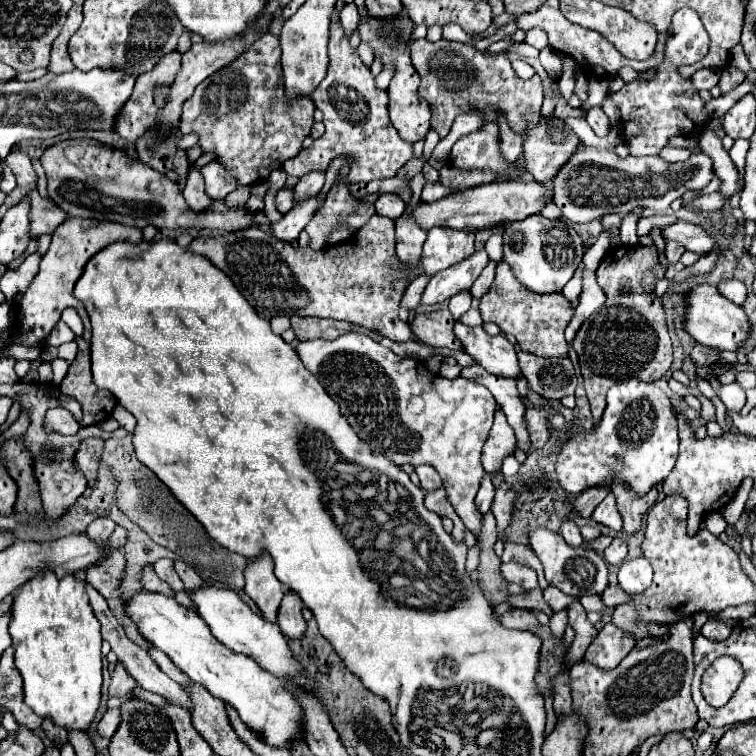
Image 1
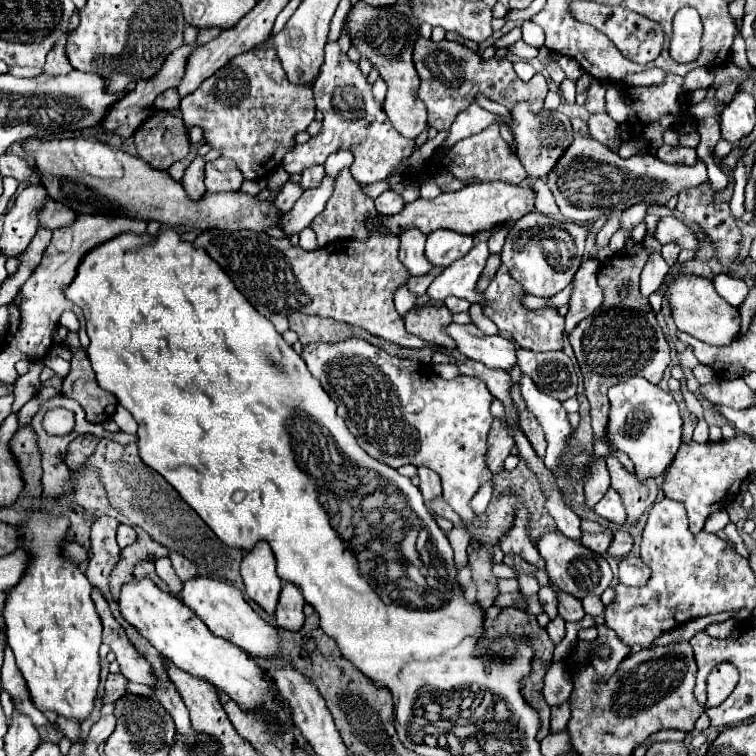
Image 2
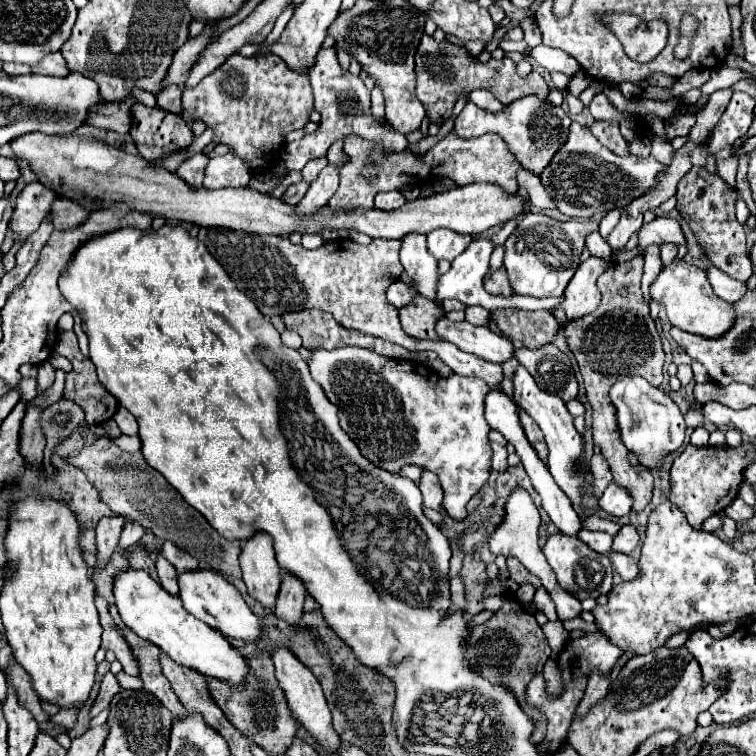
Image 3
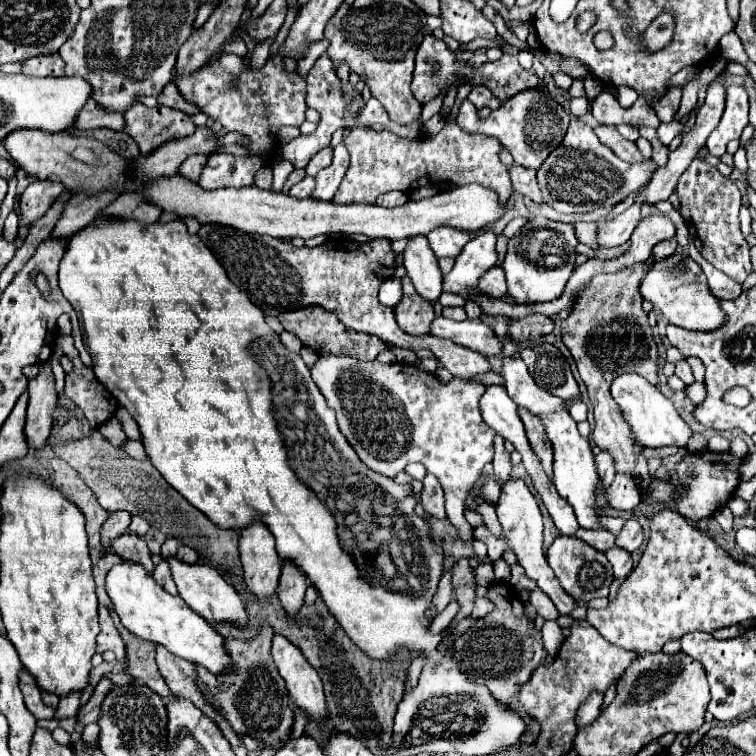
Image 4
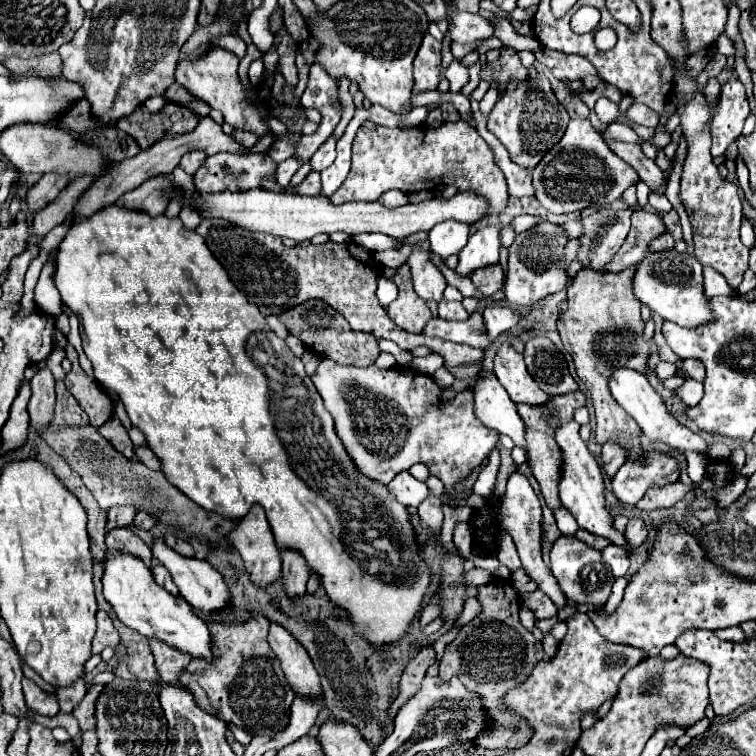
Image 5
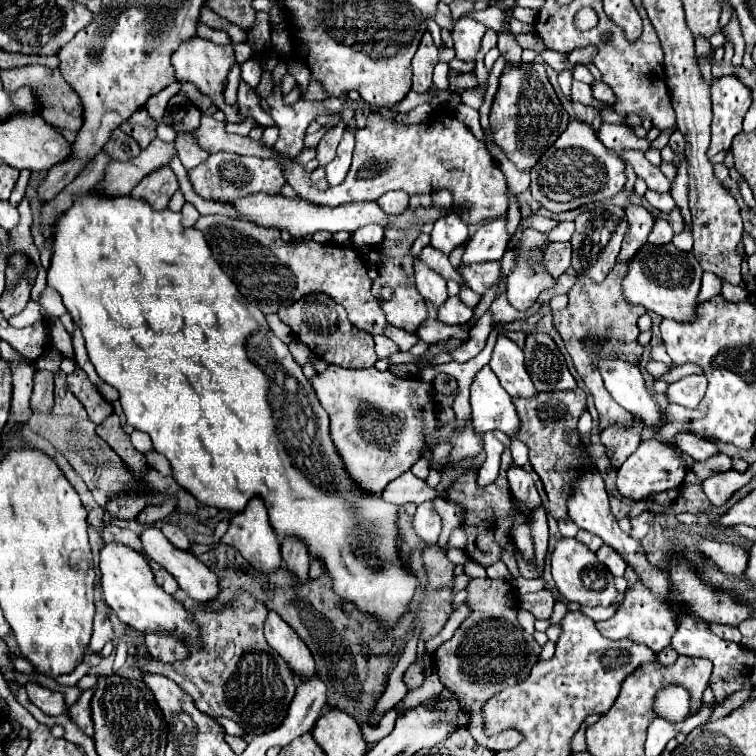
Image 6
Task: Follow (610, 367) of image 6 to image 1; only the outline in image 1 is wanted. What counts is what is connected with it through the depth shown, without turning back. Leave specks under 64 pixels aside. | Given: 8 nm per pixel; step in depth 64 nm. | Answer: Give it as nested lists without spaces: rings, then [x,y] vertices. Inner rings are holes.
[[[628,380],[624,384],[616,384],[608,390],[606,396],[606,410],[598,424],[592,430],[580,430],[572,436],[566,444],[562,444],[556,462],[558,484],[568,494],[580,494],[588,488],[612,486],[614,482],[622,482],[628,486],[636,496],[646,496],[648,490],[672,472],[678,456],[678,420],[674,416],[674,406],[670,398],[656,386],[640,380]]]

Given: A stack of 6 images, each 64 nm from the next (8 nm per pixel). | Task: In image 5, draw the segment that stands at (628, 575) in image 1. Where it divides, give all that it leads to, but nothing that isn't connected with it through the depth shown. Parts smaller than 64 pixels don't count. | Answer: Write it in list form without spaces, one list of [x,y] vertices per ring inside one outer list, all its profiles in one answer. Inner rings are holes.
[[[610,544],[602,550],[602,558],[606,564],[610,564],[612,568],[612,574],[618,578],[618,576],[624,576],[628,572],[628,566],[630,566],[630,560],[628,560],[628,552],[622,548],[622,546],[616,546],[616,544]]]

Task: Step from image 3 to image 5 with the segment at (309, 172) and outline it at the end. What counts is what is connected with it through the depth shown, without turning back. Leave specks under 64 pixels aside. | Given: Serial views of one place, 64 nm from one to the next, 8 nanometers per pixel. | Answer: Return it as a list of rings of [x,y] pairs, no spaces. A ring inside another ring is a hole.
[[[328,138],[328,142],[324,142],[318,152],[310,158],[310,166],[314,172],[322,172],[324,168],[328,168],[334,162],[336,156],[336,138]]]

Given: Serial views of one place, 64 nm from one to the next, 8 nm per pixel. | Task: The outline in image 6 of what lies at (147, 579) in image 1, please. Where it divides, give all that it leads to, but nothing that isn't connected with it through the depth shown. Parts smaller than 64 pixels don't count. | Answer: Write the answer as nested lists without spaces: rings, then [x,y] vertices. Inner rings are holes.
[[[114,520],[106,522],[104,532],[102,532],[102,538],[104,538],[106,544],[120,542],[120,544],[124,544],[124,546],[128,546],[128,548],[134,548],[136,552],[144,554],[142,546],[140,546],[140,536],[138,536],[136,532],[132,532],[130,528],[126,528],[124,524],[120,524],[120,522],[114,522]]]

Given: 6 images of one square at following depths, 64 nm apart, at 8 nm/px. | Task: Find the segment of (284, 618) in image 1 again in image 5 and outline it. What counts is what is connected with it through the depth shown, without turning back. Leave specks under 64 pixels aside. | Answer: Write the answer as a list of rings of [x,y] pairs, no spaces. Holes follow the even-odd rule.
[[[282,550],[282,586],[284,592],[290,600],[302,598],[306,594],[306,582],[310,578],[310,570],[304,562],[302,556],[298,556],[298,552],[294,550]]]

